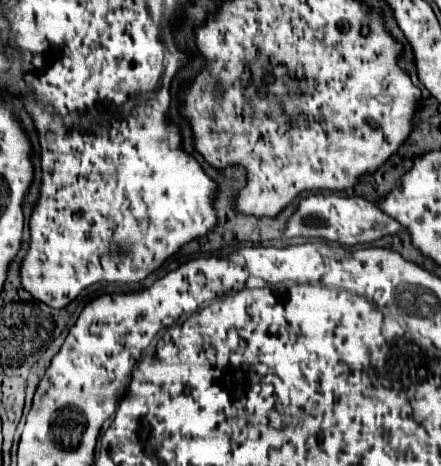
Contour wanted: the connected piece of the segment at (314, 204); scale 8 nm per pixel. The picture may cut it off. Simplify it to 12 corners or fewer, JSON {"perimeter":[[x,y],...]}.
{"perimeter":[[311,194],[286,237],[370,243],[404,227],[362,197]]}

